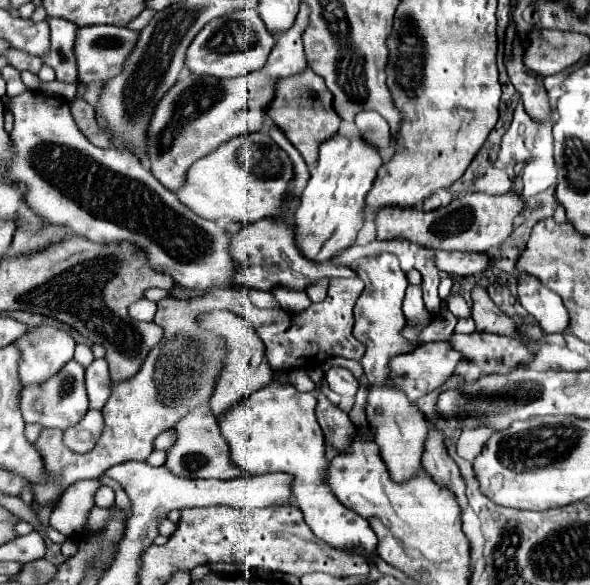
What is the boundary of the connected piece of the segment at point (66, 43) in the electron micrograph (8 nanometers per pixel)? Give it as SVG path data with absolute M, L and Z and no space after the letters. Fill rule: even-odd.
M48 18L50 24L50 50L42 62L56 72L56 80L78 84L78 70L74 58L76 26L62 18Z

